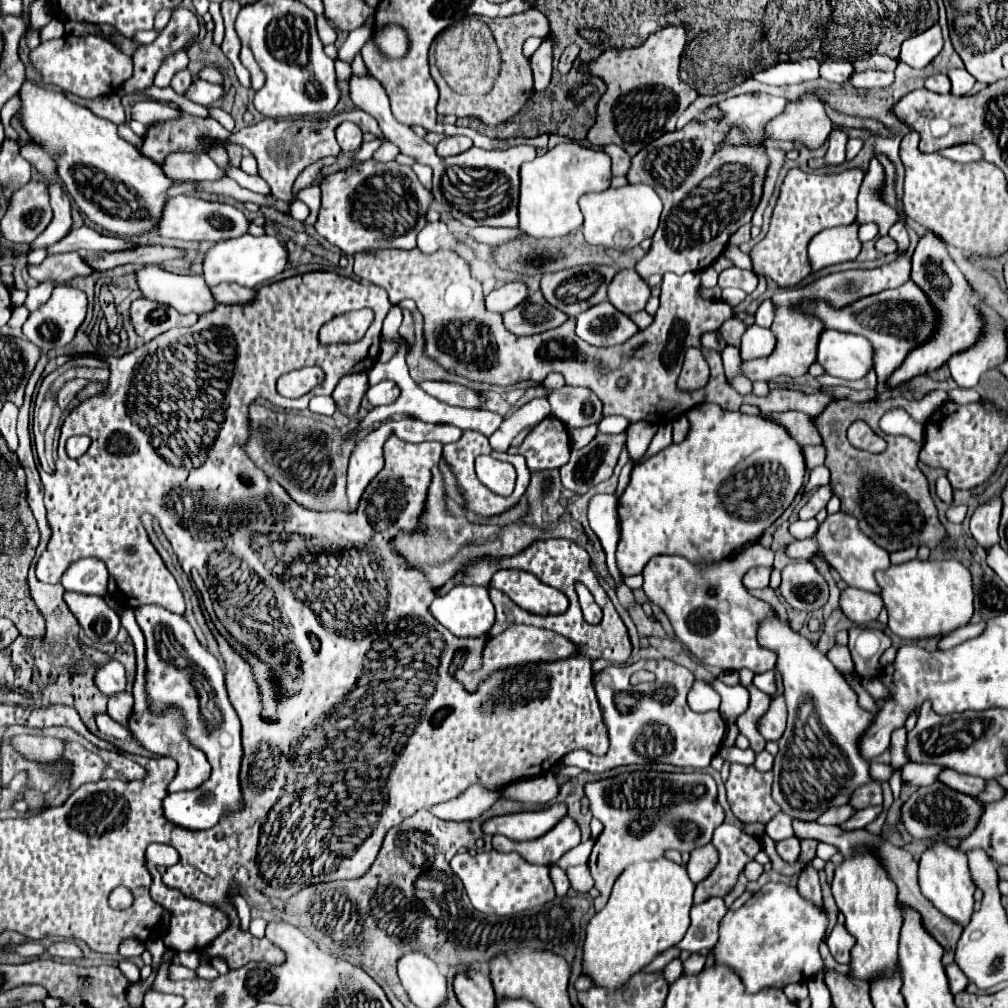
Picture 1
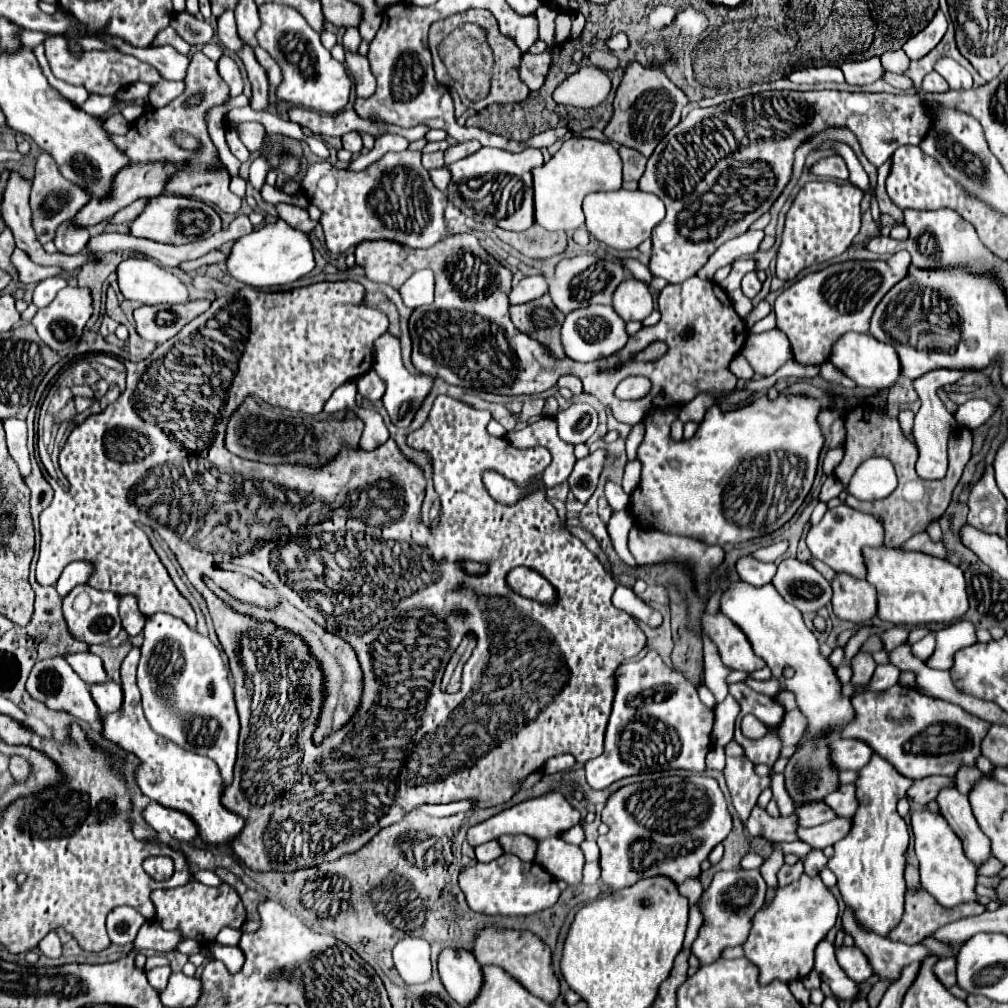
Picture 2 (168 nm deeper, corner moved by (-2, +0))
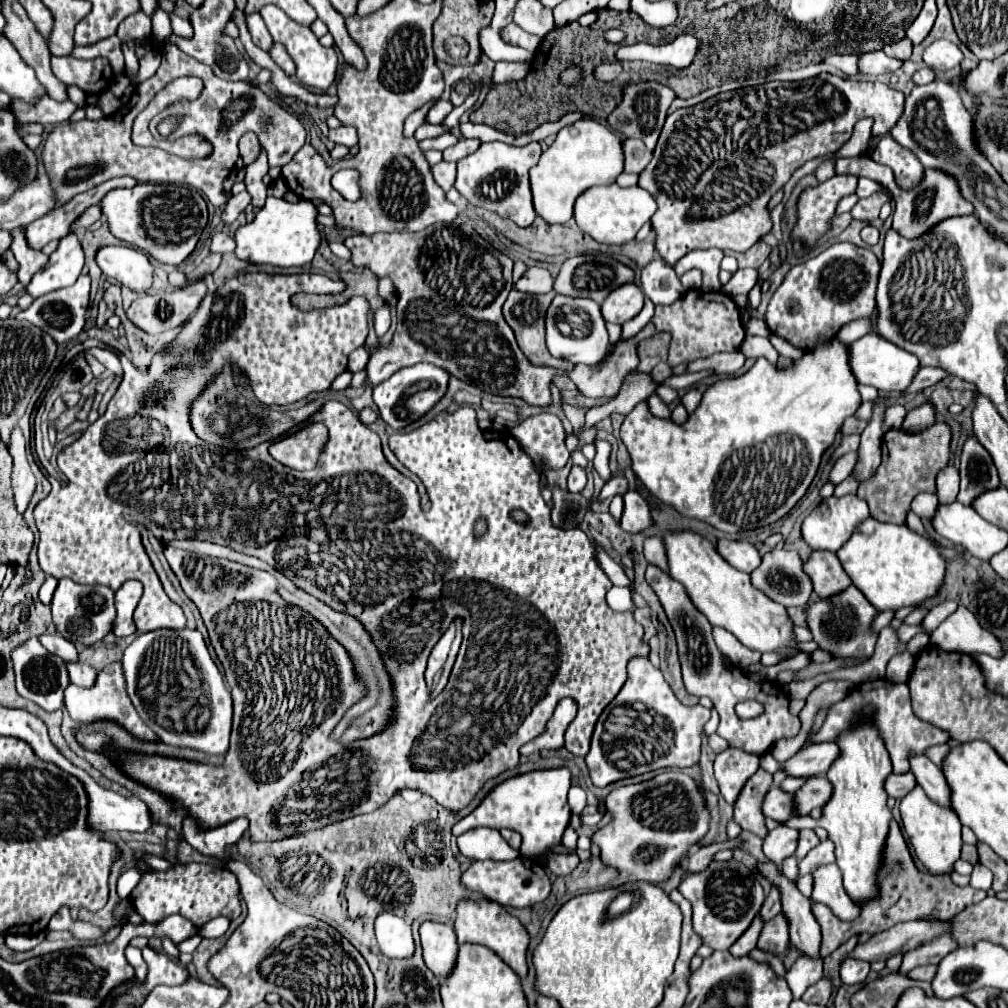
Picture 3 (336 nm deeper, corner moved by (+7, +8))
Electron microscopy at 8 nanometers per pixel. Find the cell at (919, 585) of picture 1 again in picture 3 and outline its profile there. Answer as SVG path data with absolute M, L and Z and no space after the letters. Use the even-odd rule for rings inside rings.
M868 517L854 529L852 537L836 551L836 557L852 583L878 611L896 611L906 605L924 603L936 595L946 575L946 561L930 539L914 533L906 525L884 523L874 517Z

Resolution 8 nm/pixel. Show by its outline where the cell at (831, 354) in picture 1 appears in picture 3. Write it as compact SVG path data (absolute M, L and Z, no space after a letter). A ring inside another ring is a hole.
M870 333L850 345L850 367L852 367L852 373L856 375L858 383L872 385L882 393L902 393L908 389L914 375L918 373L920 361L912 353L886 341L884 337Z

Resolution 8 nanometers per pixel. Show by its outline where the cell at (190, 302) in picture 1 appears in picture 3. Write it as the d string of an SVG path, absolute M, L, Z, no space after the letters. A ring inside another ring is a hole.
M102 247L96 251L96 263L108 279L138 293L150 291L154 267L144 251L132 247Z

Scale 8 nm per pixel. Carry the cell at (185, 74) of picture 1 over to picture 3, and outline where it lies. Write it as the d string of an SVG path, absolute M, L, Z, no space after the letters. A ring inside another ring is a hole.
M156 5L156 11L152 13L152 35L156 35L154 39L164 39L168 33L172 33L168 13L162 11L160 5Z

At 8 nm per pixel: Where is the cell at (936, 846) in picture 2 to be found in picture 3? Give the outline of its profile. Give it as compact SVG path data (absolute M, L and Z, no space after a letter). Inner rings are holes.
M918 785L900 801L900 813L902 813L902 823L908 833L910 843L914 845L918 861L930 871L930 873L952 873L954 863L960 857L960 847L962 847L962 837L960 837L960 819L952 811L952 807L942 807L934 803L924 789Z

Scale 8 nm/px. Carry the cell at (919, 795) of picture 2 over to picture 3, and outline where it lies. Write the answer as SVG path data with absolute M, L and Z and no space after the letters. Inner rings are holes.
M902 773L902 775L888 775L888 779L884 781L884 789L890 797L894 797L896 801L900 801L912 787L916 785L916 779L912 773Z

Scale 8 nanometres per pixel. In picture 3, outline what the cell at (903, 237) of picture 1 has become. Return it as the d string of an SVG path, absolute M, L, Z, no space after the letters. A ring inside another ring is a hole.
M834 243L818 257L788 271L784 283L770 299L766 323L774 335L784 337L802 351L810 351L820 341L836 337L842 325L874 313L878 273L880 263L870 249L852 243Z

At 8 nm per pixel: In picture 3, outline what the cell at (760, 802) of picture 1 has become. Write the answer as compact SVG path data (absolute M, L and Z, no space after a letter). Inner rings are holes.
M728 747L722 751L716 761L714 761L714 771L716 771L716 781L720 787L720 795L728 801L734 803L736 795L740 793L740 787L756 773L758 769L760 755L746 753L734 747Z

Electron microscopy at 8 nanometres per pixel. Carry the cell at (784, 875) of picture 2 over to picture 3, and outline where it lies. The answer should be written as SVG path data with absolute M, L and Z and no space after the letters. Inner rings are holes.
M772 887L770 893L768 893L768 897L766 897L766 901L764 901L764 905L762 905L760 919L766 923L766 921L770 921L772 917L776 917L778 913L780 913L780 895L778 895L778 891Z

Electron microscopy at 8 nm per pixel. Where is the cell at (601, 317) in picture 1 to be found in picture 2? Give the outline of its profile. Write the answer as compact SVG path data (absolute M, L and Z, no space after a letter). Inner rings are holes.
M589 305L569 313L561 327L561 341L563 349L571 359L577 361L595 361L601 357L609 357L619 351L627 343L629 335L625 331L625 321L615 313L609 305Z

